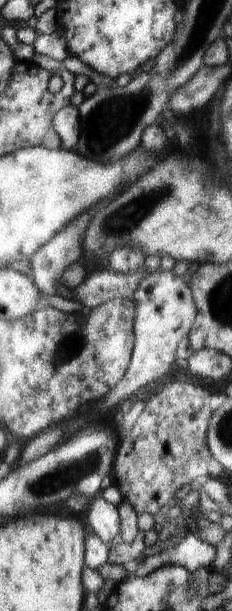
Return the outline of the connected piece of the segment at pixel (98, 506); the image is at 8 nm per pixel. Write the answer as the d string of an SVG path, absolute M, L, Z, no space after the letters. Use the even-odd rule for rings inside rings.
M104 497L94 500L87 519L87 528L98 535L104 544L111 542L121 532L118 508Z

